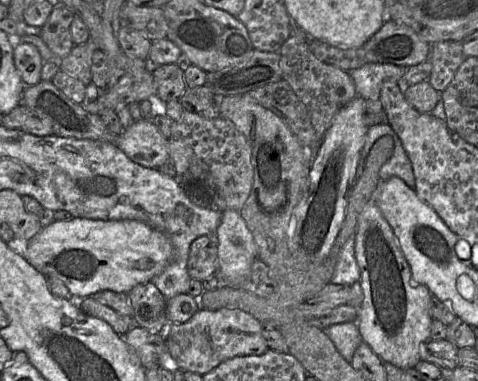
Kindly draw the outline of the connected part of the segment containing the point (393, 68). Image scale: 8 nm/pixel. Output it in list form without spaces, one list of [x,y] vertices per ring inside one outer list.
[[[367,63],[349,71],[357,96],[366,99],[379,99],[382,83],[385,80],[398,82],[404,75],[406,67],[389,63]]]

